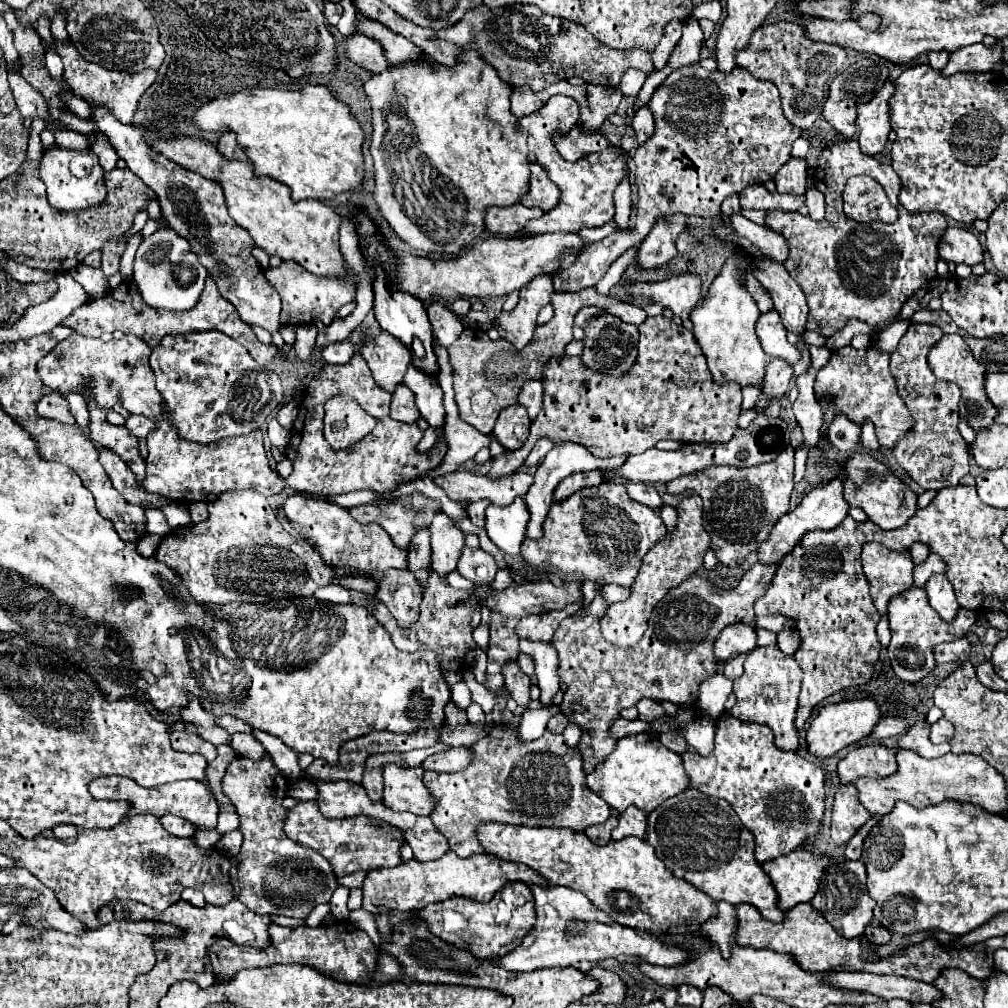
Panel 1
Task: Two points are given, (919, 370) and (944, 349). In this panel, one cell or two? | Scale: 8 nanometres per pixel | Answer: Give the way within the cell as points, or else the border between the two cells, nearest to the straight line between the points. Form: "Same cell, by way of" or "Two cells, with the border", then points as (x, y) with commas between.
Two cells, with the border (944, 335), (929, 350), (928, 363), (937, 378), (957, 383), (960, 386), (961, 399), (958, 409), (960, 419)

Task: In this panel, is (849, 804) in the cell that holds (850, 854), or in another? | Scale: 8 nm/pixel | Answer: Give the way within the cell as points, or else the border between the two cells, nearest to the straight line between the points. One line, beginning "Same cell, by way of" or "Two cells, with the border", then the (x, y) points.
Two cells, with the border (846, 845), (857, 833), (857, 830), (873, 816)

